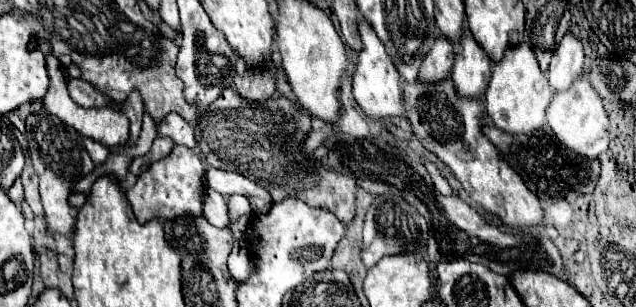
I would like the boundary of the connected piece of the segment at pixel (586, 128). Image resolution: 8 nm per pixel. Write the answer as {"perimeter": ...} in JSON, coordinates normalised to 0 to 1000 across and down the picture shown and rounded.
{"perimeter":[[[918,251],[909,257],[909,270],[896,283],[896,296],[871,309],[858,388],[881,472],[899,492],[909,518],[918,524],[937,518],[956,479],[956,375],[947,349],[943,309],[931,290],[931,277]]]}

